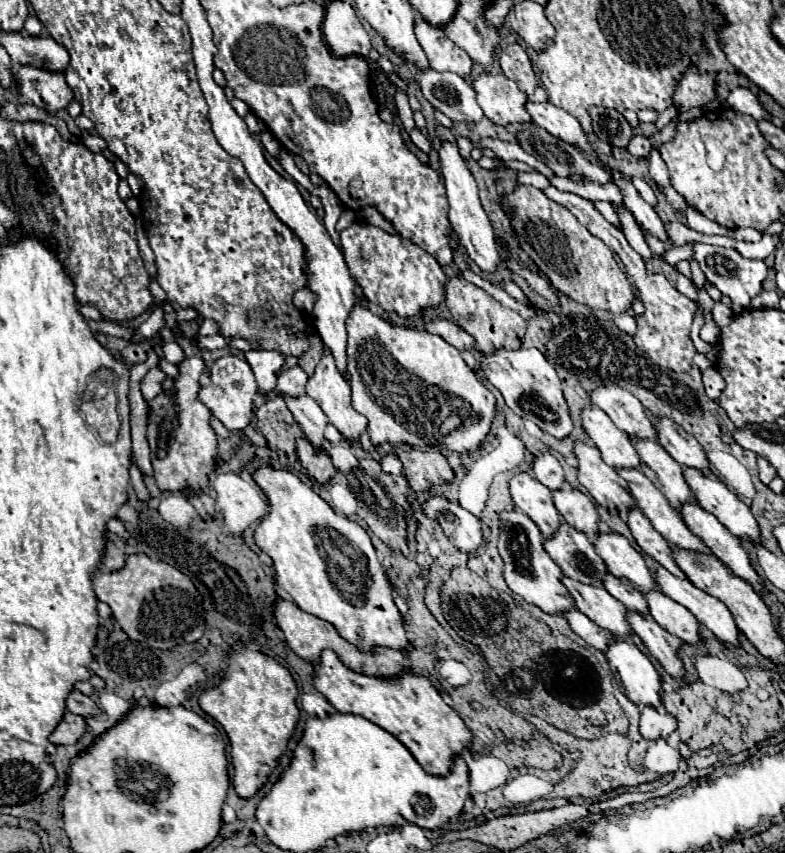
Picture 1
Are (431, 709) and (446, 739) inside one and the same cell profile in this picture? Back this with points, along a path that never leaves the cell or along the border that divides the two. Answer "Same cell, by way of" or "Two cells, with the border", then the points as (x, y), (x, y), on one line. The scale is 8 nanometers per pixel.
Same cell, by way of (435, 726)

